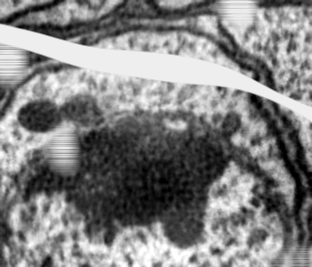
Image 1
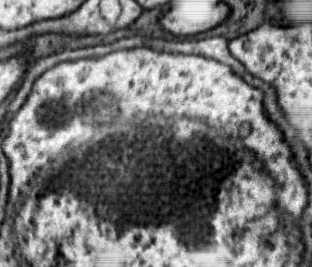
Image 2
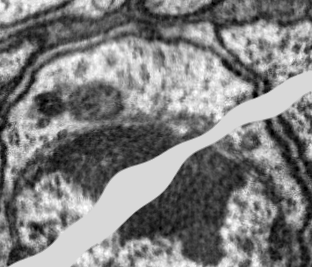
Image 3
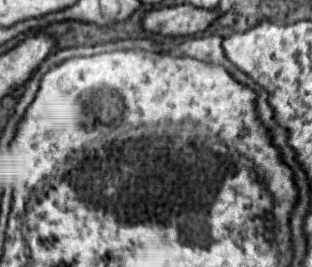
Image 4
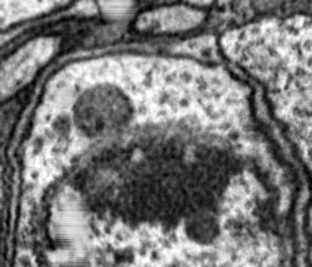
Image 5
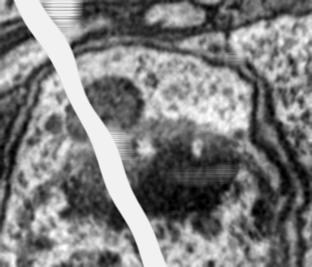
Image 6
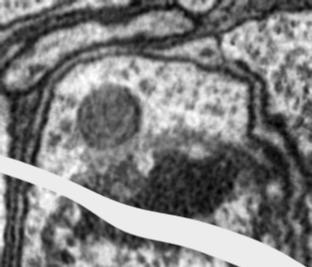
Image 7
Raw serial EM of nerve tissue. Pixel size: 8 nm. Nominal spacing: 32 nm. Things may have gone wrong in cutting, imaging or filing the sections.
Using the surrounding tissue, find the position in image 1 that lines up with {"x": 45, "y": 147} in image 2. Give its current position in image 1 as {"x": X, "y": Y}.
{"x": 33, "y": 146}

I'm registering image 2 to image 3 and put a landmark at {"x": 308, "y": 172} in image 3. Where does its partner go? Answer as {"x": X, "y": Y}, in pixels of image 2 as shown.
{"x": 300, "y": 158}

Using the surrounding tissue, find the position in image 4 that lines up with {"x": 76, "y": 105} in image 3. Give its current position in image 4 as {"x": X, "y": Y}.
{"x": 80, "y": 111}

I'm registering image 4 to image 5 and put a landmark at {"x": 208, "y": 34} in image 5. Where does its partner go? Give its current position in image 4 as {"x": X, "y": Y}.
{"x": 209, "y": 37}

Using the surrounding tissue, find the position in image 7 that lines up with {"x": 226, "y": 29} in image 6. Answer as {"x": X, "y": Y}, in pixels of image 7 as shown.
{"x": 220, "y": 33}

